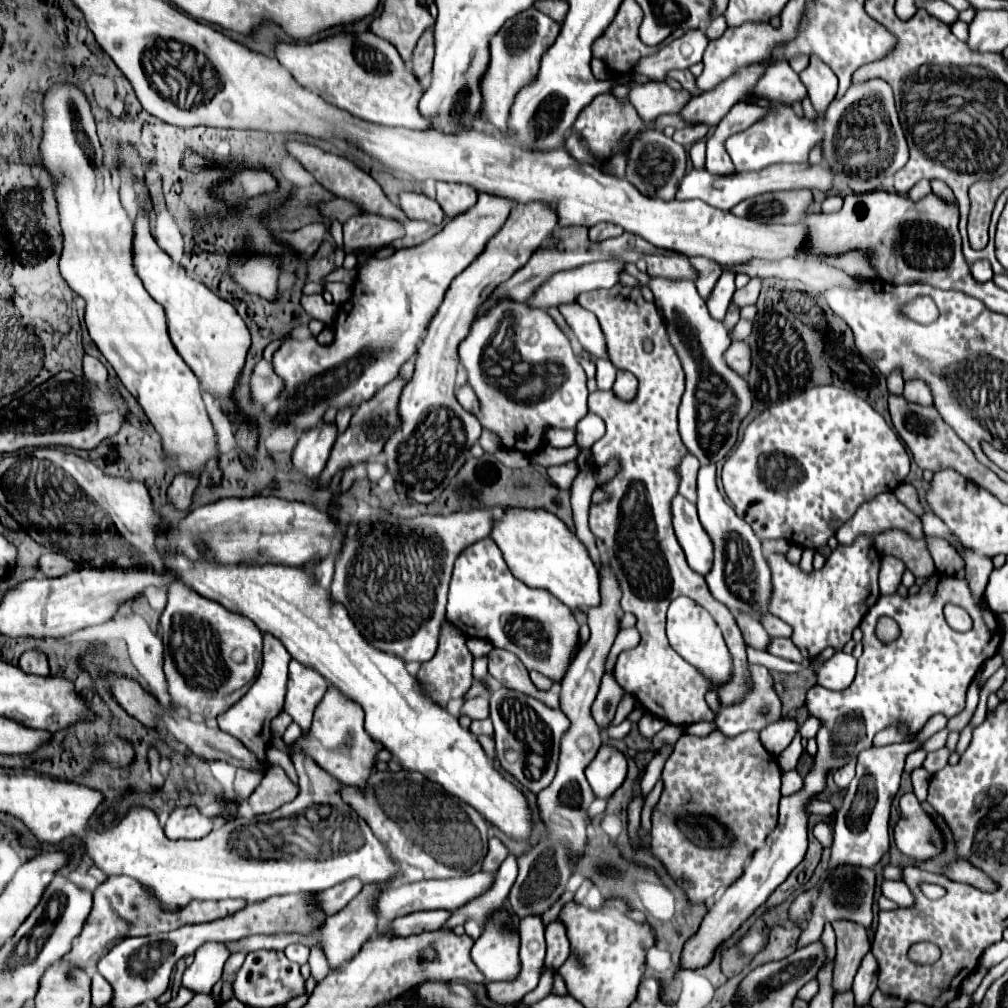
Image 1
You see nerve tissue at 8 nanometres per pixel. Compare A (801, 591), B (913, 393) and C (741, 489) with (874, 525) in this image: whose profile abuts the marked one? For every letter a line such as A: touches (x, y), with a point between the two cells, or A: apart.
A: touches (856, 539)
B: apart
C: touches (859, 506)

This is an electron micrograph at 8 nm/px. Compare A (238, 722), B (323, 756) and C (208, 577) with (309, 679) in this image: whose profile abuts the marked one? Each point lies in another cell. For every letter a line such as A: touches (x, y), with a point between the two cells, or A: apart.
A: touches (286, 684)
B: touches (314, 711)
C: touches (312, 668)

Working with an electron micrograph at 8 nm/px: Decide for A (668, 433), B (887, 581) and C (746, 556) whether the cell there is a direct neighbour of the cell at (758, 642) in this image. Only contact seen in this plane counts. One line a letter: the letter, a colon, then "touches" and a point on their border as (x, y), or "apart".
A: touches (740, 629)
B: apart
C: touches (747, 613)

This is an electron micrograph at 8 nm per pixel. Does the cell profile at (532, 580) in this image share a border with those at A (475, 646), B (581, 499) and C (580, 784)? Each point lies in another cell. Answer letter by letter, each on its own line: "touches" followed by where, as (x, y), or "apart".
A: apart
B: touches (586, 548)
C: touches (599, 589)

